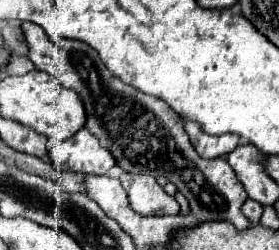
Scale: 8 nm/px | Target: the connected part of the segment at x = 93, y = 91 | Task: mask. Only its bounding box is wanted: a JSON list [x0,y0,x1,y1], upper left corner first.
[23,23,251,231]

